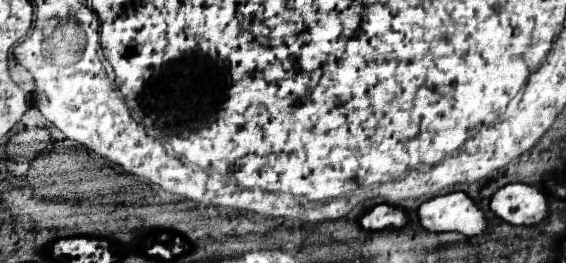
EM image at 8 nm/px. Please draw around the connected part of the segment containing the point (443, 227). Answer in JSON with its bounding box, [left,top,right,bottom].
[415,191,487,237]

